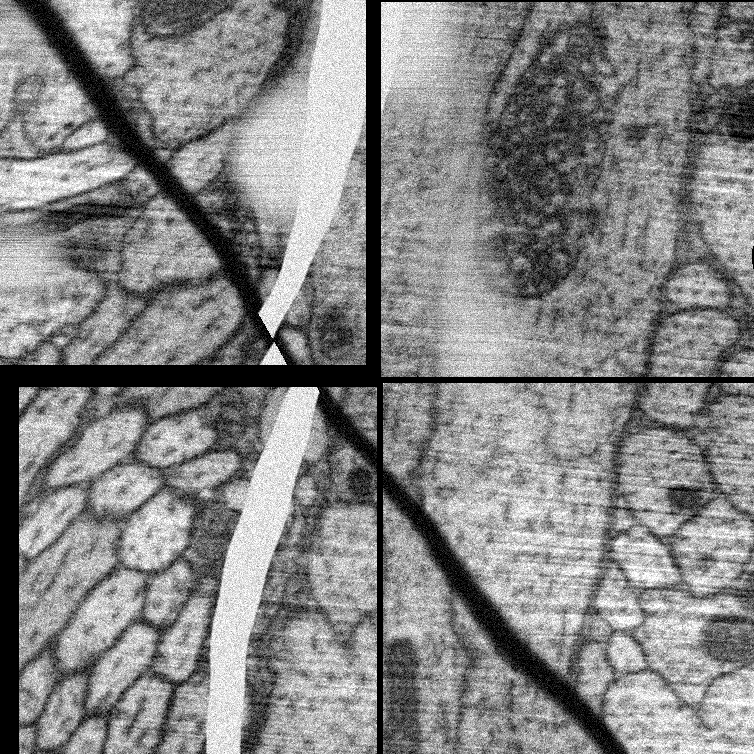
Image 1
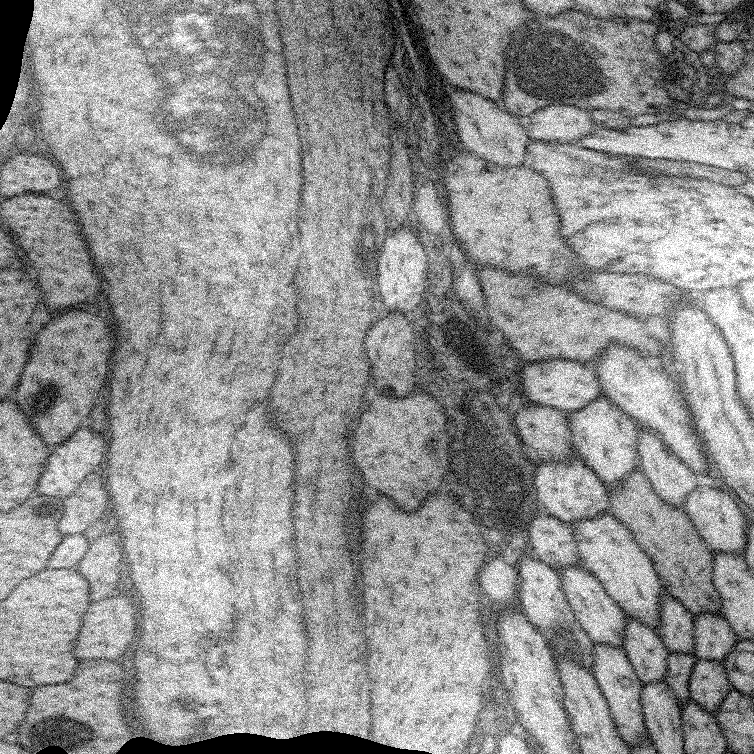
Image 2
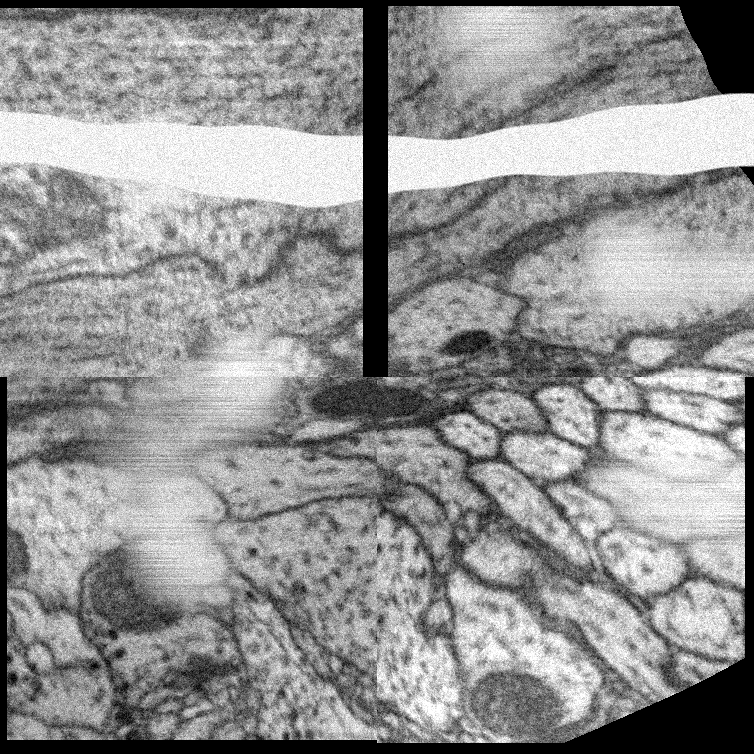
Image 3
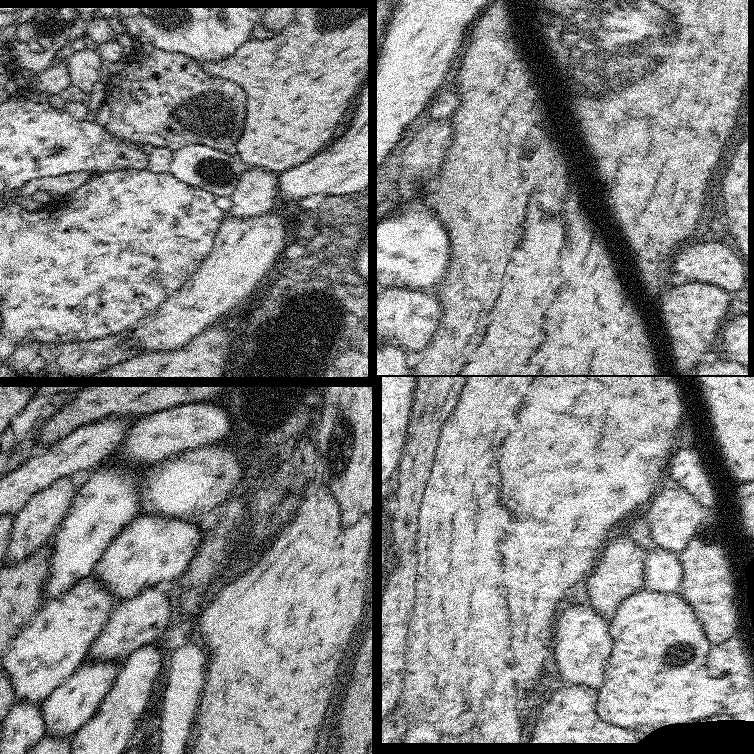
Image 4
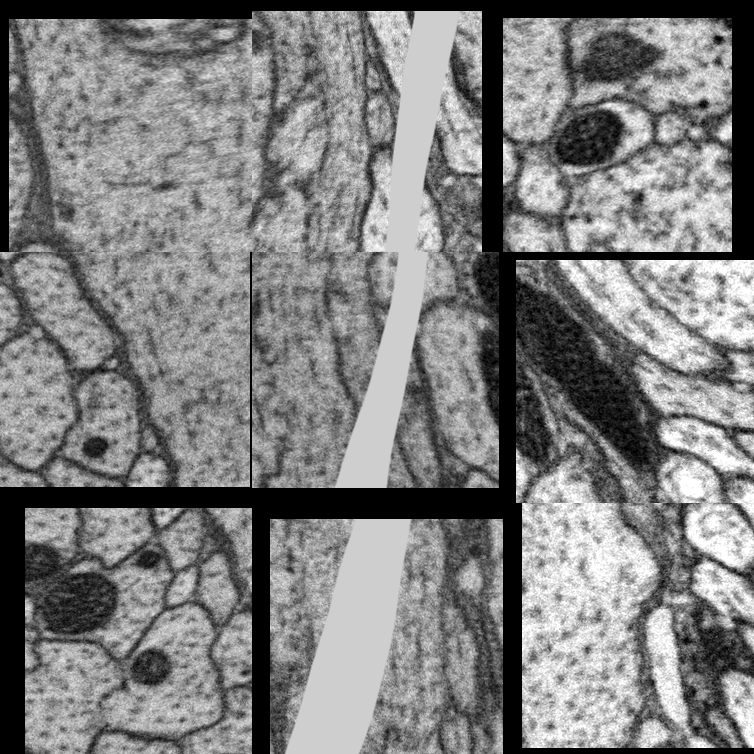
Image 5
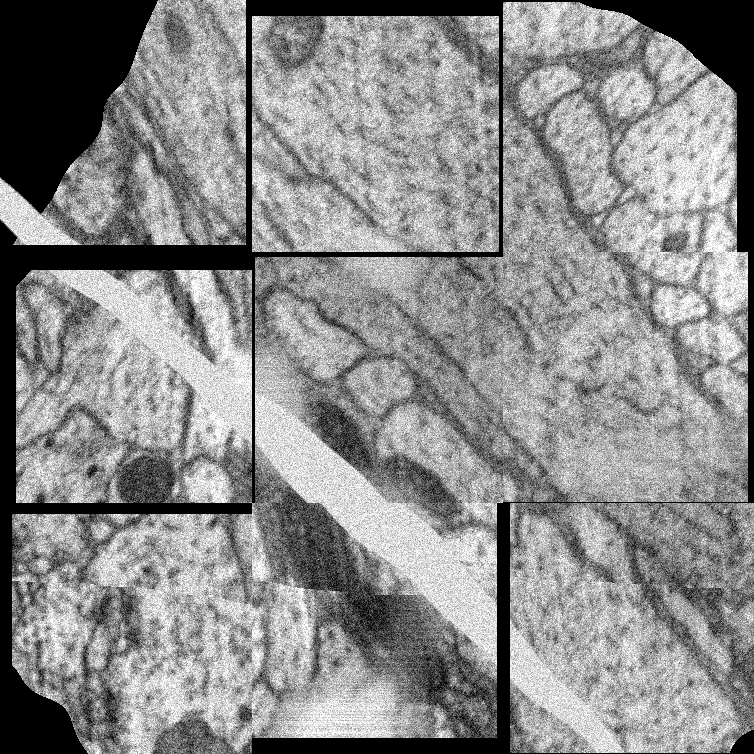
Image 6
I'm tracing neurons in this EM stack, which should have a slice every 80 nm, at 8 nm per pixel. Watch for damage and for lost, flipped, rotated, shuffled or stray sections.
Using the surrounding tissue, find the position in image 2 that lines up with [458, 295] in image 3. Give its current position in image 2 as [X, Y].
[375, 448]

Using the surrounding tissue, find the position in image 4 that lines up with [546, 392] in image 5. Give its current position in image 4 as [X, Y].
[322, 391]

